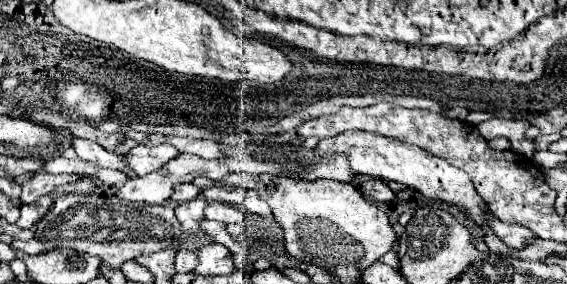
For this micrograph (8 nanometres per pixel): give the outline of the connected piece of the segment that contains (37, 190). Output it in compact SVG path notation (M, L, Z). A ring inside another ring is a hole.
M37 172L35 176L27 178L21 188L21 200L23 204L33 204L45 194L53 194L57 186L63 186L67 182L75 182L77 174L49 174L49 172Z

